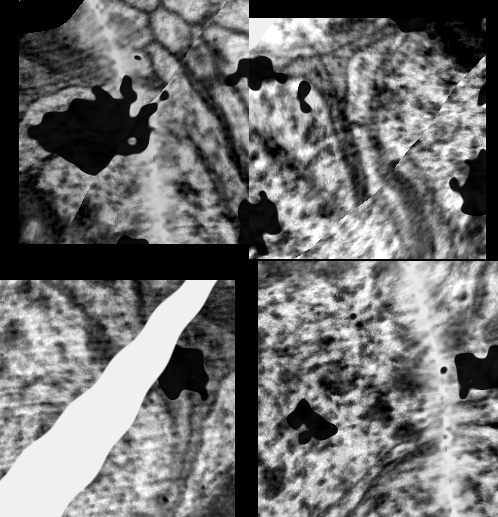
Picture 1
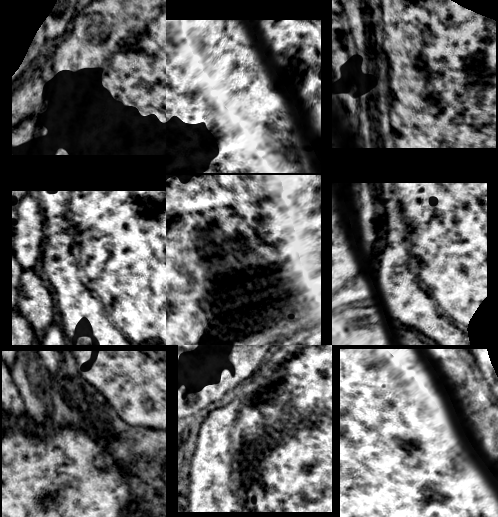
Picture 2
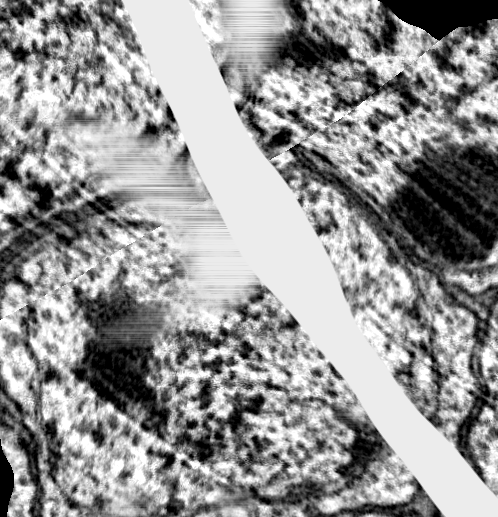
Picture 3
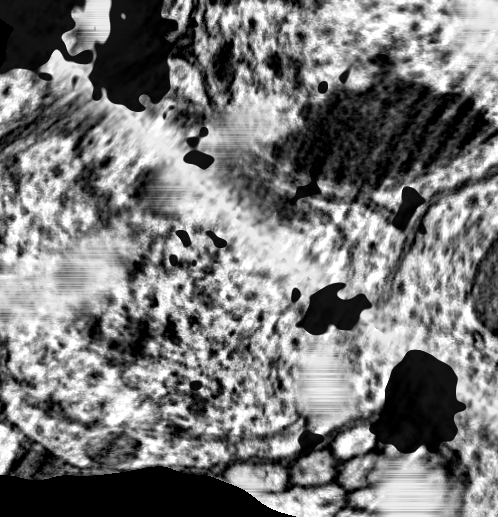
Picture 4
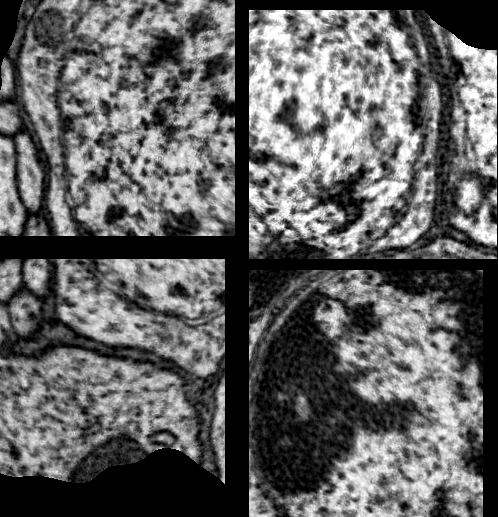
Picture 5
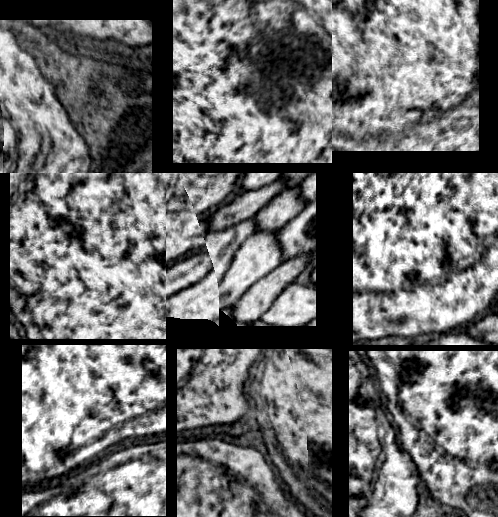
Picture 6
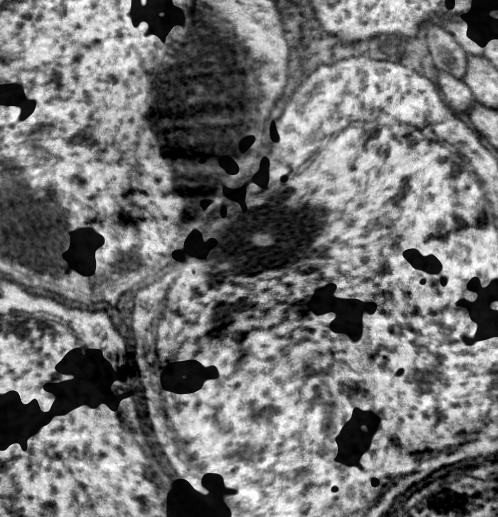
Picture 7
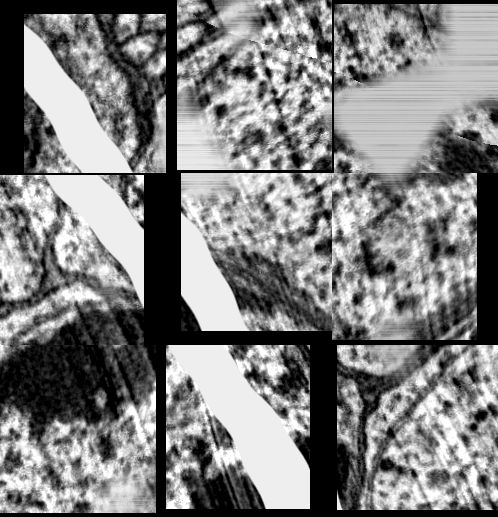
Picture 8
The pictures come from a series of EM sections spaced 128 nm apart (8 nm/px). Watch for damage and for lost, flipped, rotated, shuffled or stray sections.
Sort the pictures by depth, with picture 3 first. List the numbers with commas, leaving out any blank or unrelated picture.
3, 8, 4, 5, 7, 2, 1, 6

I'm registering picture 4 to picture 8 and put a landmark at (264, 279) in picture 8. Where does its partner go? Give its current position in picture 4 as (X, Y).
(262, 174)

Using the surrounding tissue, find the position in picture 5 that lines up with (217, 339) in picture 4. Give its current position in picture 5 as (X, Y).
(154, 142)

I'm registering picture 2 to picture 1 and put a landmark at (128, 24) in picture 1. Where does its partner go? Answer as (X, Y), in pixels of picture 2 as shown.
(40, 409)

